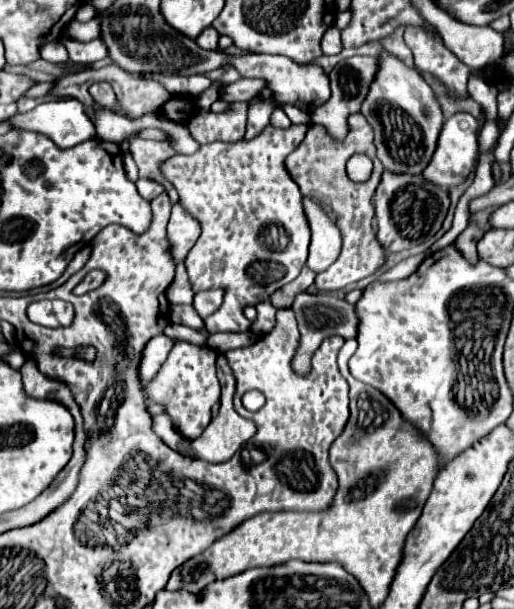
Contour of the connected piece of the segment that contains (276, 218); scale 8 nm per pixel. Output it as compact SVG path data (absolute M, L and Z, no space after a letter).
M292 124L286 130L278 130L268 126L254 140L240 140L234 144L212 142L200 146L200 150L192 156L172 156L160 164L162 176L172 182L180 196L182 208L200 222L202 234L198 242L188 252L184 266L194 292L222 288L224 302L222 306L206 318L206 328L210 334L214 332L248 332L250 320L244 318L242 308L246 304L256 304L260 300L268 300L268 296L280 286L294 280L302 266L306 264L308 244L310 244L310 228L302 212L302 194L294 184L292 176L286 170L286 156L304 140L308 132L308 124Z

